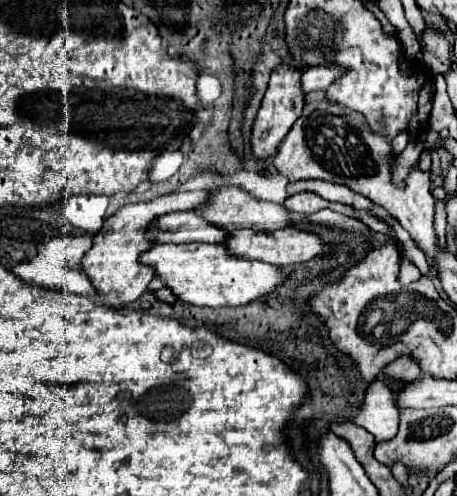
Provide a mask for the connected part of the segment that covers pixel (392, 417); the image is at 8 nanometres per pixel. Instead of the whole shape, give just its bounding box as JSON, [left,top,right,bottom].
[352,381,398,441]

